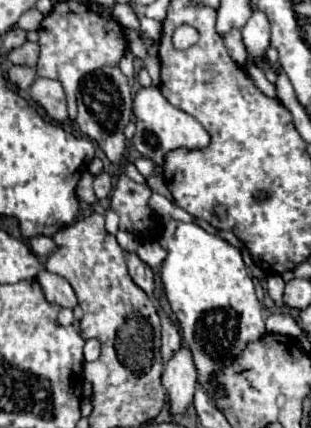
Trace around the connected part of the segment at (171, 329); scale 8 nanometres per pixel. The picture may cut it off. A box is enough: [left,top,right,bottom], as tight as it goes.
[158,307,182,361]

